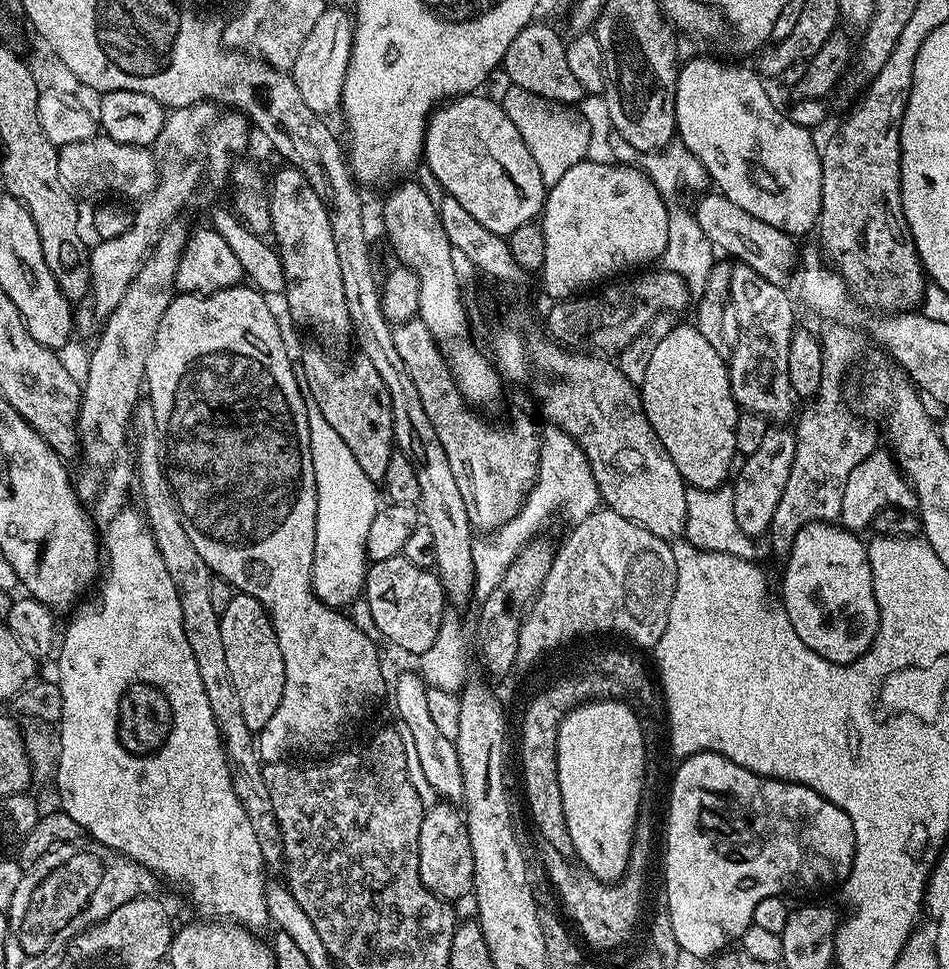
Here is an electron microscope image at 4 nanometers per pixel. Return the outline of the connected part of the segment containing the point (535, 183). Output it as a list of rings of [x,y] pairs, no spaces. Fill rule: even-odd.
[[[484,94],[457,96],[433,111],[428,117],[422,160],[425,165],[428,163],[429,174],[444,187],[447,195],[453,196],[478,223],[486,226],[486,230],[494,230],[494,234],[507,238],[518,226],[533,223],[543,213],[546,185],[542,182],[538,162],[534,162],[534,154],[530,154],[526,142],[522,142],[522,134],[518,134],[518,126],[510,122],[497,101],[495,104],[480,95]]]

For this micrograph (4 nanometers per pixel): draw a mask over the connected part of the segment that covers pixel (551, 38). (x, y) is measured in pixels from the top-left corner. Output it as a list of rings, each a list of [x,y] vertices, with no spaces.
[[[533,22],[518,30],[518,38],[510,42],[504,55],[502,72],[508,75],[508,84],[526,90],[545,102],[557,100],[560,104],[576,104],[586,96],[584,87],[574,78],[566,63],[566,40],[548,24]]]

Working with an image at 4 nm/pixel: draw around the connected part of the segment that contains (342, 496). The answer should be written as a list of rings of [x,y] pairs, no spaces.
[[[305,395],[304,405],[310,430],[310,458],[314,462],[318,502],[314,526],[312,592],[326,606],[344,610],[355,604],[364,591],[370,563],[366,554],[366,534],[370,534],[370,522],[378,519],[379,512],[376,511],[380,508],[381,497],[378,495],[377,481],[366,478],[350,446],[342,442],[334,426],[330,426],[322,410],[318,410],[318,402],[314,402],[312,396]]]

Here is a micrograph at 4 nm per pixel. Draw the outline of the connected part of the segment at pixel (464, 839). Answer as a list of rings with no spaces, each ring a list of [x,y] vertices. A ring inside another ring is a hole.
[[[436,802],[425,811],[422,818],[422,830],[418,834],[418,874],[428,889],[442,900],[457,902],[464,895],[473,891],[472,875],[474,874],[474,854],[470,850],[468,825],[465,817],[459,811],[455,812],[453,805],[448,802]]]

